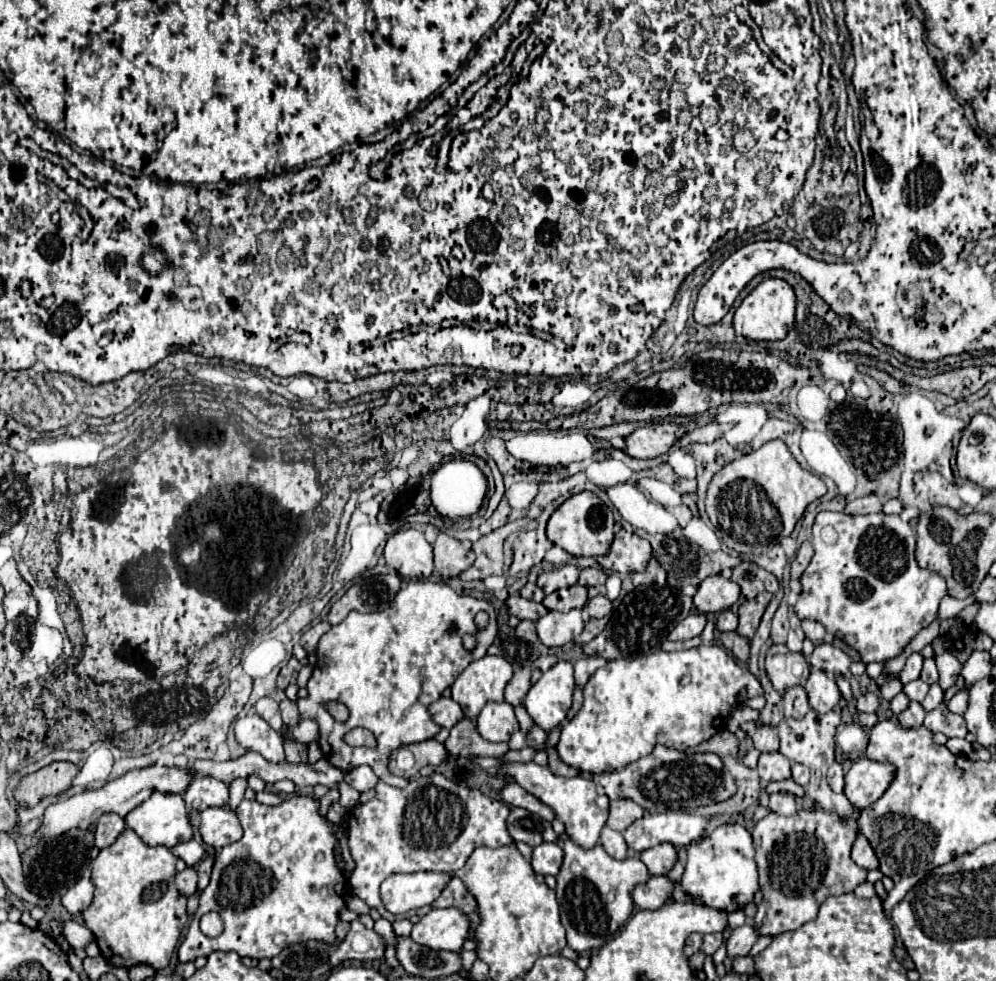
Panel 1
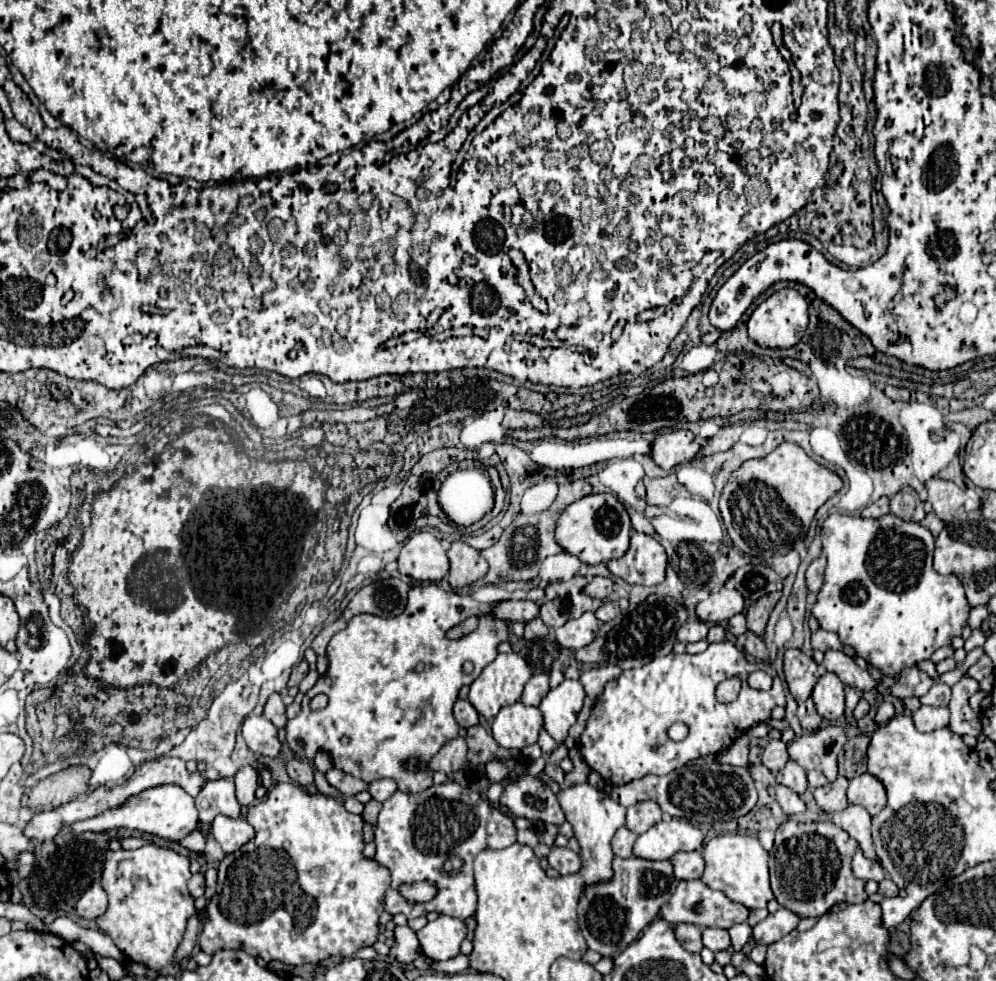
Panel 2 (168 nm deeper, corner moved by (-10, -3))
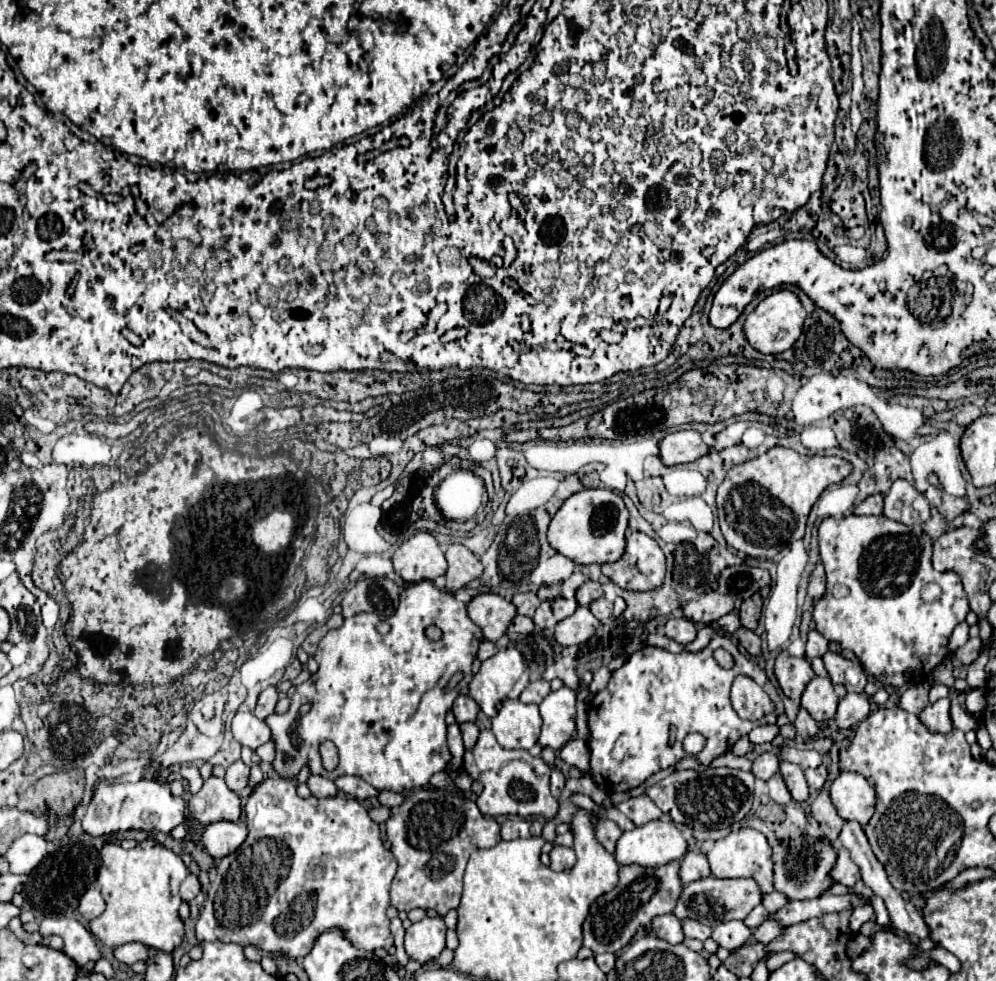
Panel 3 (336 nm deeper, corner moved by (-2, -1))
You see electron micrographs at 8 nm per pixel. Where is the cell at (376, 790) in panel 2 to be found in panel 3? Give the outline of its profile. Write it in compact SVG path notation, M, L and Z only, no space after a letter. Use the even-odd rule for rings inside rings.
M380 790L380 792L378 792L378 802L380 802L382 806L392 808L392 806L402 804L402 802L404 802L404 796L398 794L398 792L392 792L392 790Z

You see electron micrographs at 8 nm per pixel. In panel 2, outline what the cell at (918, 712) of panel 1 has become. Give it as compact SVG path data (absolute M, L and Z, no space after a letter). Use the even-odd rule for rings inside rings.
M922 706L914 714L914 724L920 732L934 732L936 728L948 728L948 722L950 722L950 710L948 708Z

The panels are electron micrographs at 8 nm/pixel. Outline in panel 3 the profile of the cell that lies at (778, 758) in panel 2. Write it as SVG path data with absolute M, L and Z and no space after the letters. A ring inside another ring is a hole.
M764 752L760 754L756 760L754 760L754 768L752 768L752 774L760 780L768 780L772 774L778 772L778 756L774 752Z

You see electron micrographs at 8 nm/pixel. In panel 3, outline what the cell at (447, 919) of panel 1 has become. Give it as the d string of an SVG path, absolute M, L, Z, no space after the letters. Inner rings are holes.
M424 918L406 930L406 954L418 962L430 962L444 950L446 924L444 918Z

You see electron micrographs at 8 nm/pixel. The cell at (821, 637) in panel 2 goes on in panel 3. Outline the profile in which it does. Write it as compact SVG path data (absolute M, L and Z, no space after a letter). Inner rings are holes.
M810 630L808 642L806 642L806 658L822 656L826 652L828 652L828 640L818 630Z

